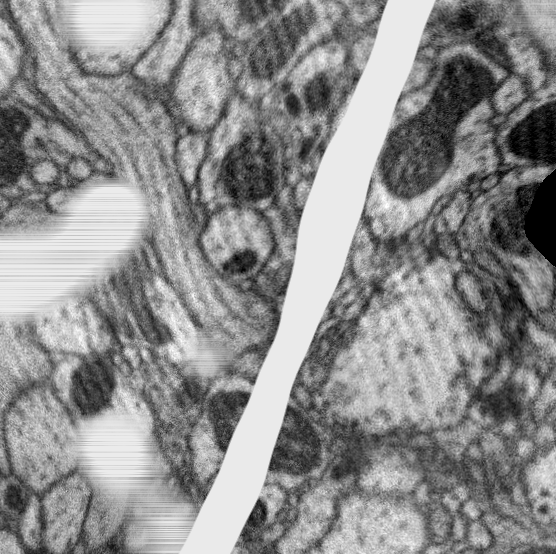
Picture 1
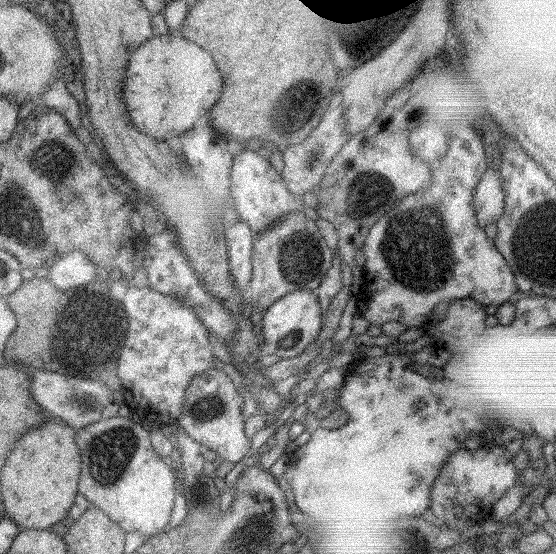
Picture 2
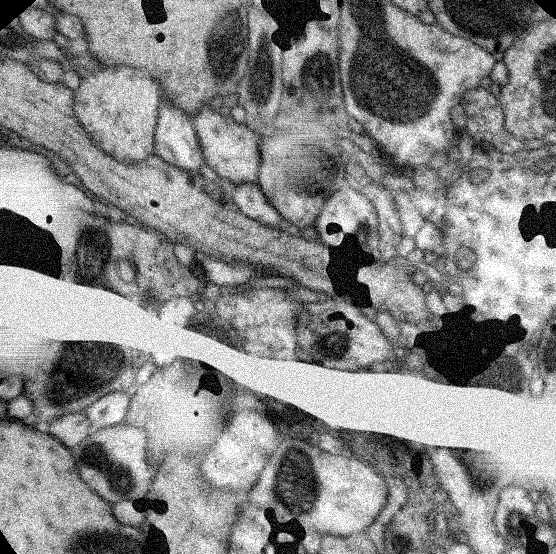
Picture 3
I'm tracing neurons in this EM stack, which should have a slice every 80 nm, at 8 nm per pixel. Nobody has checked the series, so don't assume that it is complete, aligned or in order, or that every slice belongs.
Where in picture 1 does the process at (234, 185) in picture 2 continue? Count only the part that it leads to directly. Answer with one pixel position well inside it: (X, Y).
(200, 78)

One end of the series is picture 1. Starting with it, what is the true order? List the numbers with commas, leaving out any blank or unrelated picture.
1, 3, 2

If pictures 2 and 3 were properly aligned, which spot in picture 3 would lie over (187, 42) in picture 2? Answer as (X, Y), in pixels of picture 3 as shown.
(99, 69)

